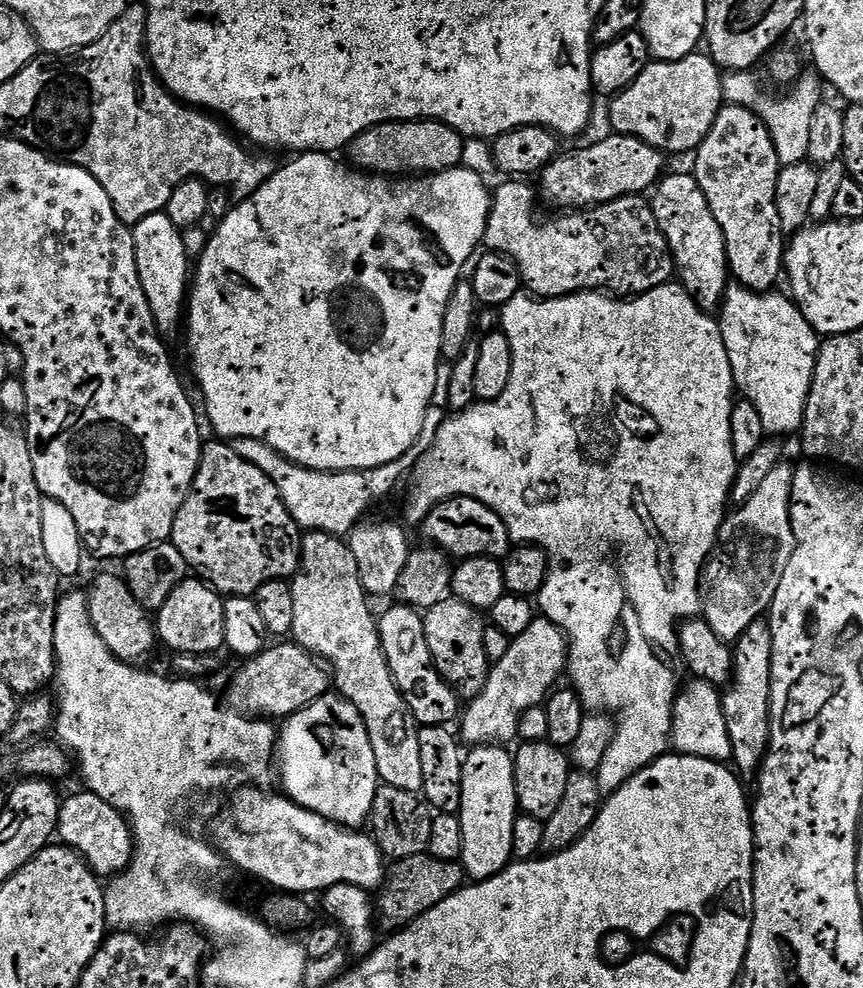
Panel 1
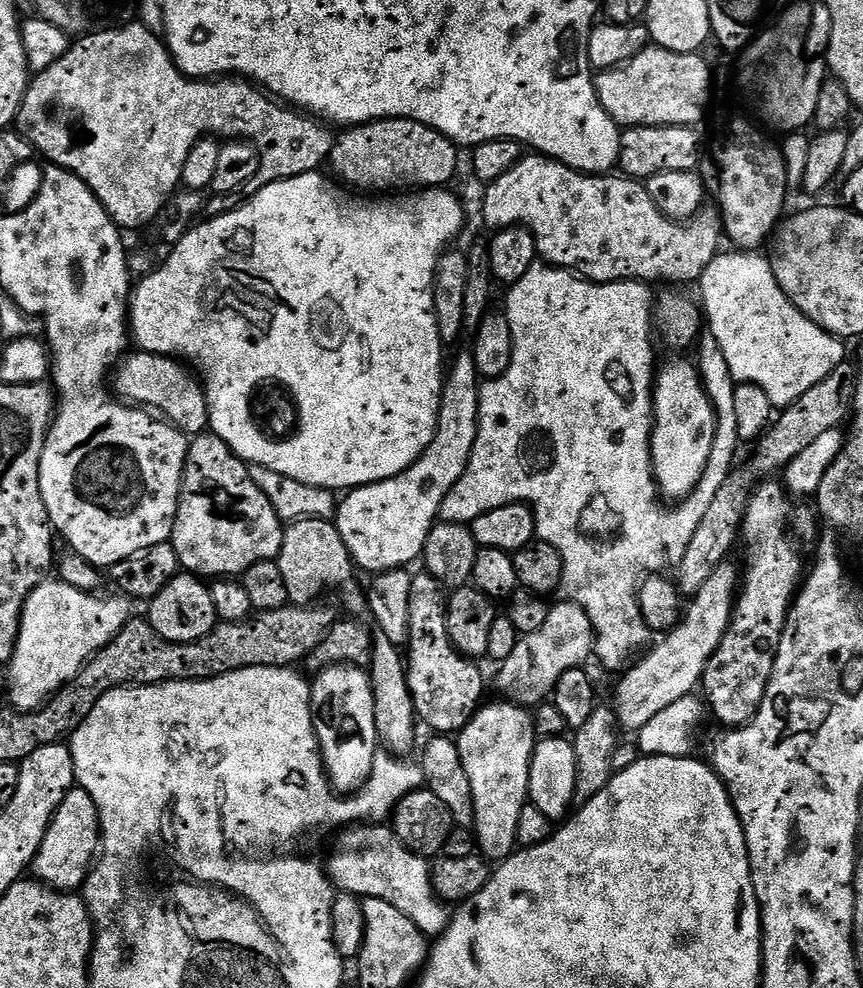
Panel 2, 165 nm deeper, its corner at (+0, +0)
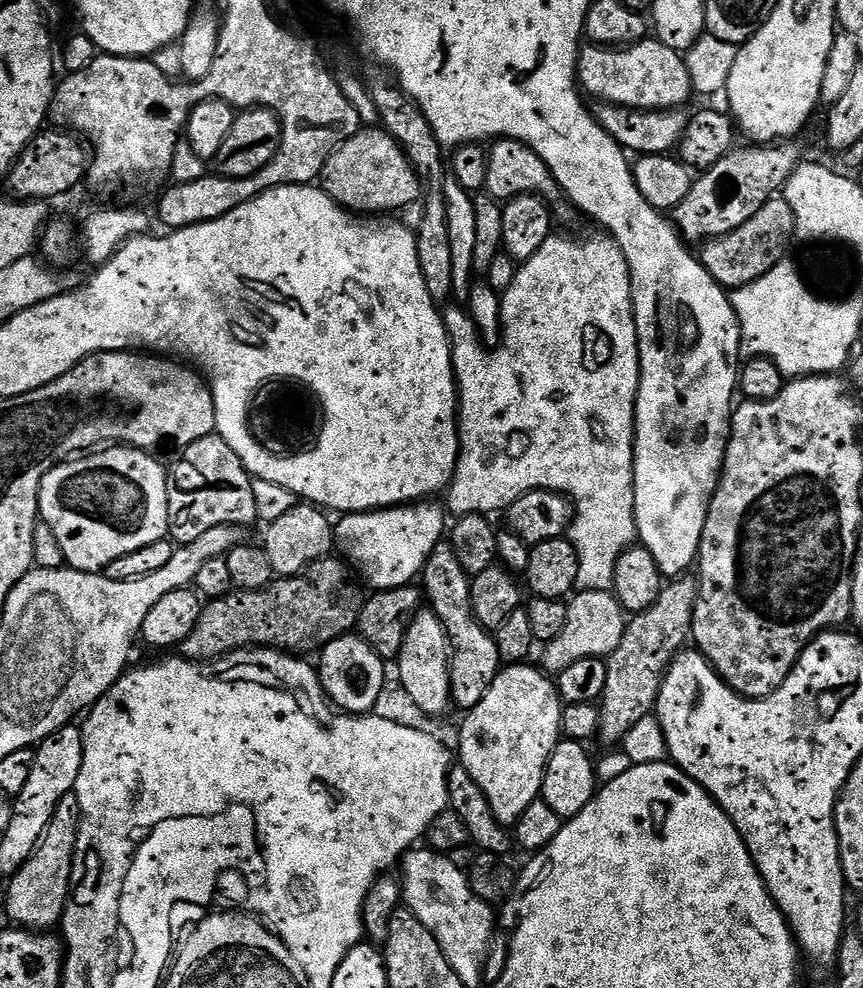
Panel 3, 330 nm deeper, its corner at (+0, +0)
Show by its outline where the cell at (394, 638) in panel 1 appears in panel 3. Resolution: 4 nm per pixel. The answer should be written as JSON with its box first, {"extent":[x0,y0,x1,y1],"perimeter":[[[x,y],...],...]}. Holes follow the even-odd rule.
{"extent":[418,542,502,710],"perimeter":[[[441,542],[434,546],[433,552],[426,558],[418,580],[422,585],[422,596],[427,607],[438,618],[448,635],[448,674],[453,705],[457,709],[460,707],[470,710],[478,706],[478,702],[482,702],[486,690],[490,690],[502,667],[495,635],[489,629],[483,628],[474,614],[470,598],[472,582],[462,562],[458,562],[458,554],[454,554],[451,542]]]}

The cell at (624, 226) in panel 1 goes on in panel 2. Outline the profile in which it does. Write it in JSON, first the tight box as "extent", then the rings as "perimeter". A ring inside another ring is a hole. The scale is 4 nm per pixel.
{"extent":[484,154,724,286],"perimeter":[[[528,154],[519,160],[502,178],[487,185],[484,191],[484,220],[492,227],[492,230],[523,226],[534,234],[536,243],[536,255],[543,263],[551,264],[553,268],[563,268],[565,272],[573,273],[583,279],[591,280],[594,284],[616,284],[619,280],[638,280],[649,286],[655,285],[655,280],[661,280],[664,286],[684,286],[680,284],[695,285],[702,278],[702,273],[714,258],[720,255],[722,245],[720,240],[724,236],[724,221],[720,219],[720,213],[715,207],[705,206],[692,217],[691,220],[677,222],[668,219],[654,206],[654,198],[650,198],[647,187],[639,179],[629,179],[623,174],[589,174],[578,172],[576,169],[566,166],[557,160],[549,160],[547,156]]]}

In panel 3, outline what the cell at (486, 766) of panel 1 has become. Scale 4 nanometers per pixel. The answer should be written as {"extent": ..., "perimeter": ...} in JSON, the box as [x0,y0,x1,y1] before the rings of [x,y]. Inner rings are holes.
{"extent":[458,663,562,826],"perimeter":[[[531,663],[513,664],[511,666],[501,667],[500,672],[494,678],[494,682],[490,686],[490,690],[486,690],[486,694],[482,698],[482,702],[478,702],[478,706],[474,706],[467,713],[468,716],[464,720],[464,725],[460,728],[460,756],[458,752],[458,760],[463,768],[470,770],[470,778],[474,778],[474,782],[478,782],[478,786],[482,786],[482,794],[486,794],[486,802],[490,802],[490,810],[498,818],[498,822],[505,826],[515,825],[516,820],[522,814],[522,810],[526,810],[526,806],[530,806],[530,802],[534,802],[540,796],[542,790],[542,782],[544,781],[544,771],[546,770],[546,762],[550,758],[550,754],[554,750],[554,746],[559,744],[562,739],[560,731],[560,714],[562,711],[562,701],[555,683],[552,684],[547,675],[539,667],[531,668]]]}

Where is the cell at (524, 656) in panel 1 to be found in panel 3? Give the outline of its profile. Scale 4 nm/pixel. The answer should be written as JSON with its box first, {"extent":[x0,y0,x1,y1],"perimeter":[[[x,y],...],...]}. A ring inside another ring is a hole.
{"extent":[542,590,626,674],"perimeter":[[[580,590],[567,601],[567,605],[566,626],[562,626],[562,634],[558,634],[558,638],[554,638],[542,648],[542,668],[548,674],[558,674],[566,670],[566,666],[582,662],[582,658],[606,658],[611,652],[618,650],[618,642],[622,642],[626,613],[611,591]]]}

